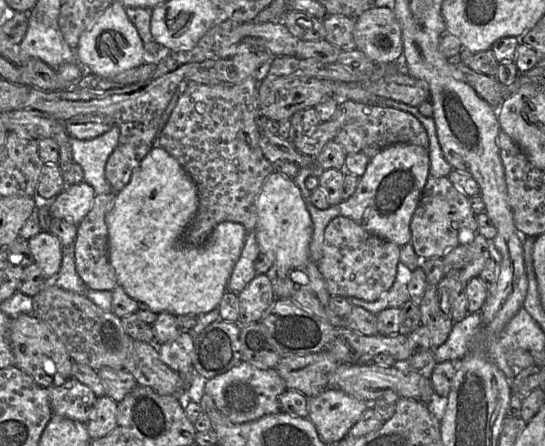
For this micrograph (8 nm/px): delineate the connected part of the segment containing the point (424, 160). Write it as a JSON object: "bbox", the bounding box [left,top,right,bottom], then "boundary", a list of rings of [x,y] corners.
{"bbox":[337,144,429,247],"boundary":[[[394,144],[384,148],[369,160],[354,194],[337,206],[342,216],[402,247],[411,241],[411,218],[429,177],[427,150],[413,144]]]}

